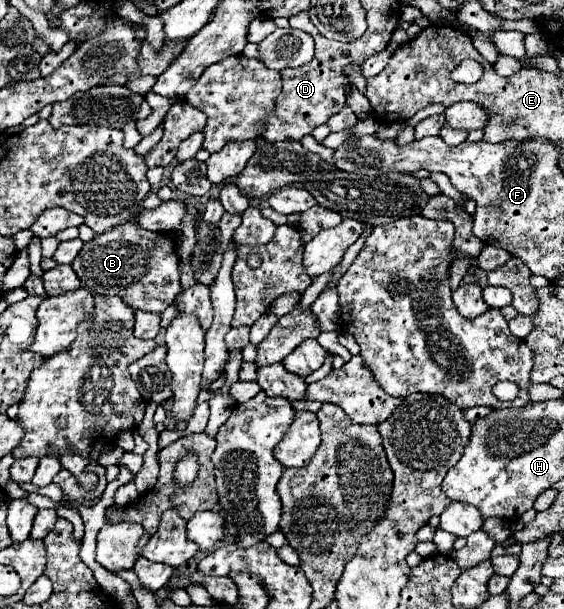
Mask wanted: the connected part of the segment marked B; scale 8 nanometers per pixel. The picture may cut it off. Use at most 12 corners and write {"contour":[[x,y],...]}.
{"contour":[[137,221],[71,267],[93,295],[163,313],[181,291],[175,235]]}

